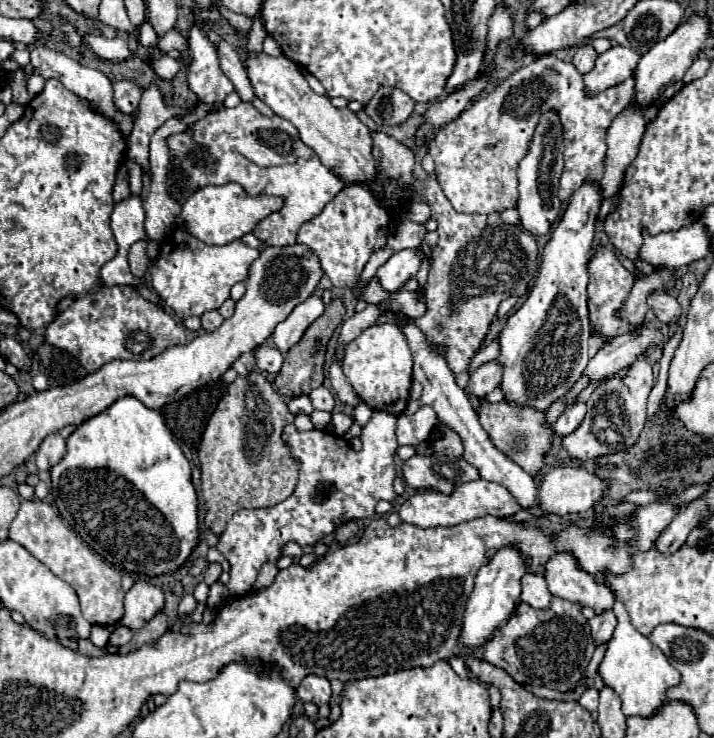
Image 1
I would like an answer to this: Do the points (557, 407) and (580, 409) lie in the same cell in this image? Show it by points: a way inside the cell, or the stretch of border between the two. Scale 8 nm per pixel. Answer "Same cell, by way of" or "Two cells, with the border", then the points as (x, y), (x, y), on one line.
Two cells, with the border (551, 427), (551, 425), (554, 425), (554, 422), (569, 408), (569, 405)

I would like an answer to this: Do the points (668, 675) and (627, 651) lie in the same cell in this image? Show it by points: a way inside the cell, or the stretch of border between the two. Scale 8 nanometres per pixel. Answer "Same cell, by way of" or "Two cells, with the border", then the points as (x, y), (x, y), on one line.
Same cell, by way of (647, 672)

